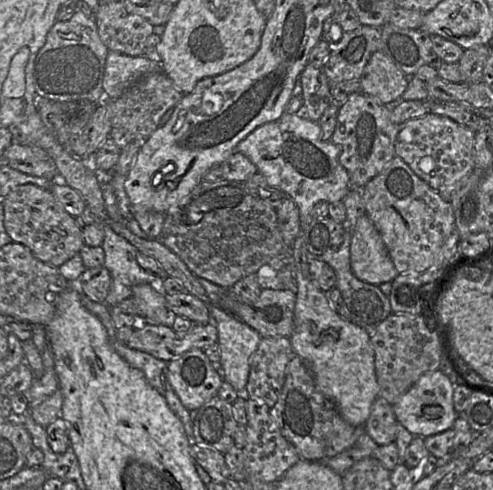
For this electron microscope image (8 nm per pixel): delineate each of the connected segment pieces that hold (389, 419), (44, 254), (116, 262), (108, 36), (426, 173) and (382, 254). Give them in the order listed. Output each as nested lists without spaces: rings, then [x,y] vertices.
[[[378,397],[370,411],[370,415],[364,424],[366,433],[378,446],[395,442],[397,433],[397,420],[393,413],[393,407],[385,399]]]
[[[18,185],[2,198],[4,226],[12,242],[26,246],[37,259],[57,268],[79,253],[84,245],[82,230],[49,190]]]
[[[109,225],[103,226],[104,267],[111,275],[111,286],[105,304],[114,307],[119,302],[132,296],[132,288],[138,284],[151,284],[157,275],[141,268],[136,260],[138,250],[124,237],[116,234]]]
[[[120,1],[100,4],[94,11],[99,36],[109,51],[127,56],[144,56],[147,38],[153,25],[129,12]]]
[[[431,112],[398,125],[395,155],[445,201],[462,188],[472,173],[475,132],[446,116]]]
[[[365,214],[351,231],[350,265],[353,274],[372,285],[393,282],[399,275],[378,230]]]

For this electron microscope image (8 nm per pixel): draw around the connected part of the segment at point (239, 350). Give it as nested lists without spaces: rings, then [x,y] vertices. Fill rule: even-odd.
[[[208,305],[211,322],[218,329],[221,373],[237,392],[243,393],[250,371],[250,357],[262,337],[248,324],[221,309]]]

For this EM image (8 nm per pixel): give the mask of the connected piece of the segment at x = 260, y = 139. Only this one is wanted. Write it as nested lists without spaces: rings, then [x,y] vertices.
[[[283,113],[278,120],[257,127],[237,144],[235,151],[244,154],[256,166],[258,173],[264,176],[269,186],[279,188],[294,201],[299,209],[299,227],[307,228],[313,219],[311,210],[317,202],[343,201],[350,190],[349,175],[338,160],[339,147],[330,140],[321,140],[318,122],[301,118],[295,113]]]

